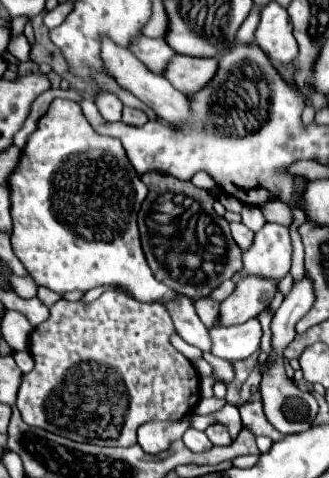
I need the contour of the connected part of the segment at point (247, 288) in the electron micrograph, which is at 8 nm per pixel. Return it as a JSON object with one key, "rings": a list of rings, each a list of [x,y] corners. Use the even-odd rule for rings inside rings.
{"rings":[[[244,275],[236,289],[220,305],[220,325],[238,325],[258,317],[276,295],[276,279],[260,275]]]}

